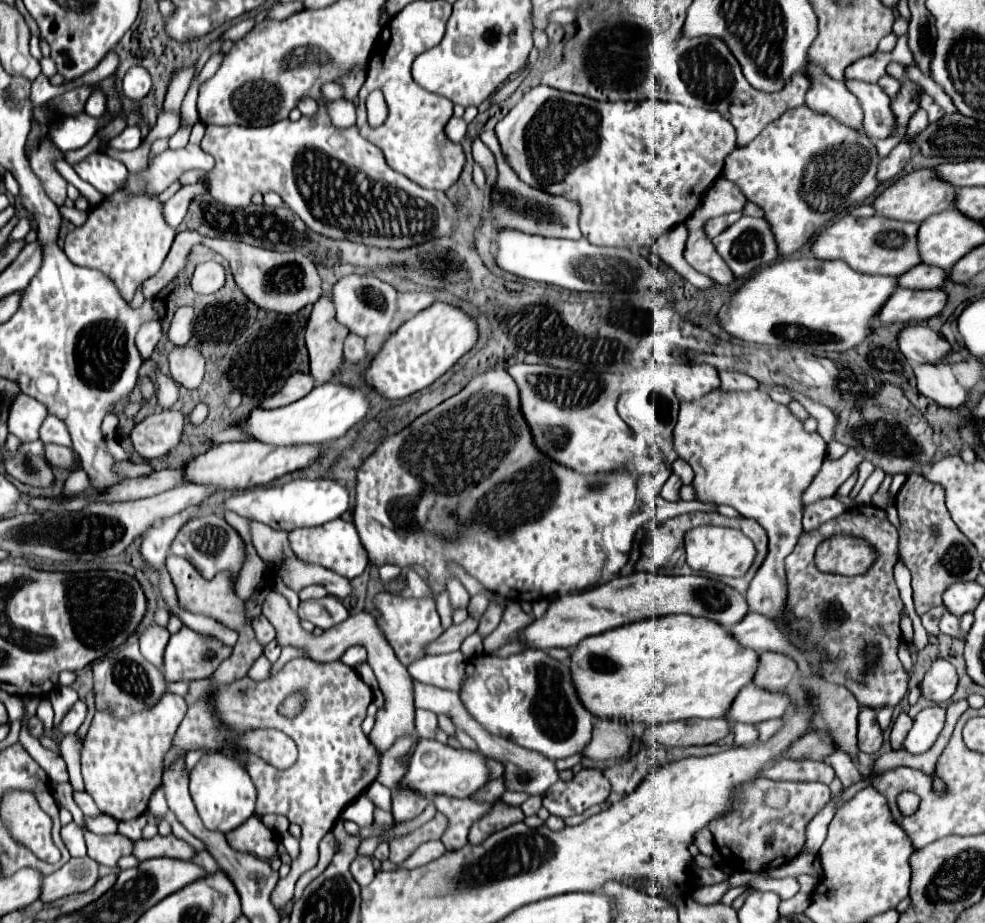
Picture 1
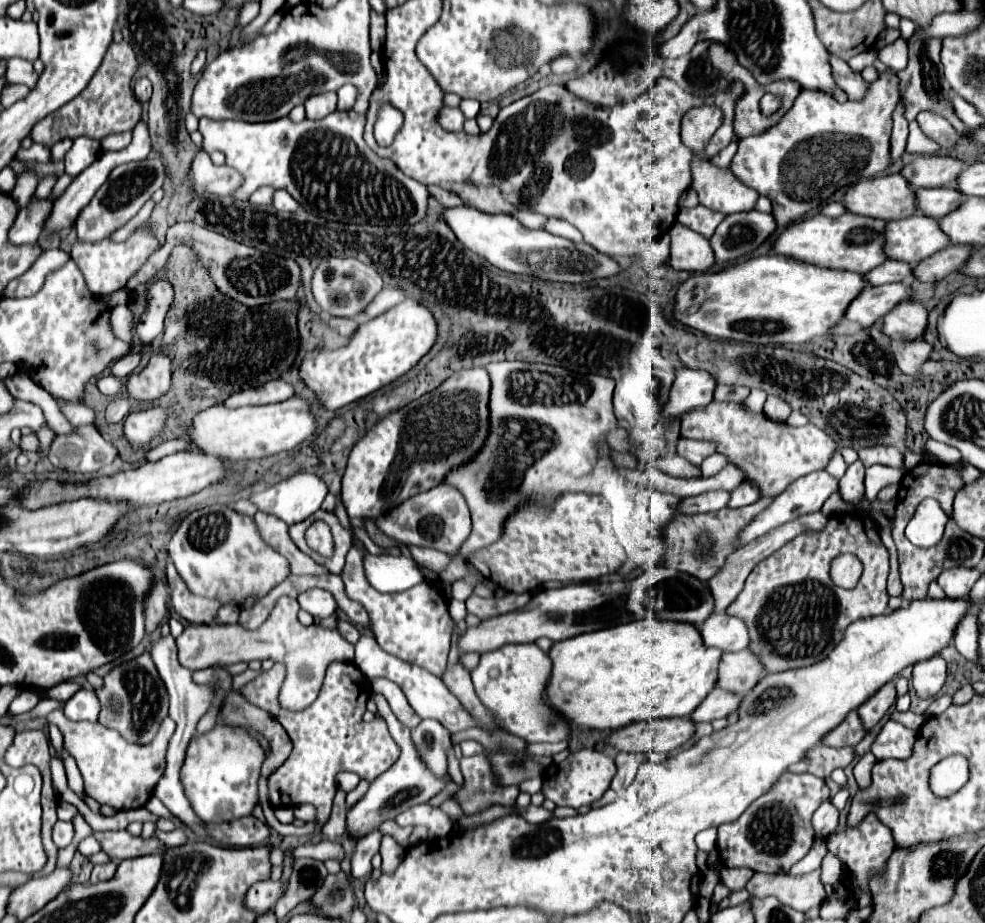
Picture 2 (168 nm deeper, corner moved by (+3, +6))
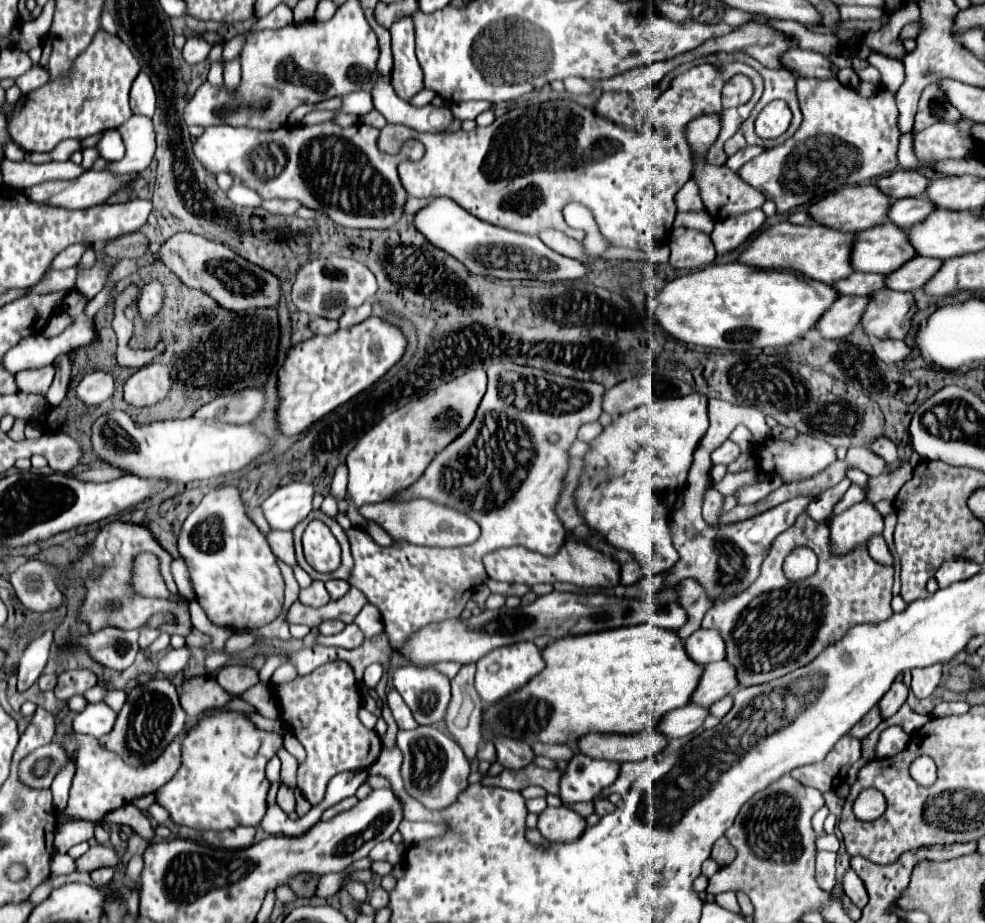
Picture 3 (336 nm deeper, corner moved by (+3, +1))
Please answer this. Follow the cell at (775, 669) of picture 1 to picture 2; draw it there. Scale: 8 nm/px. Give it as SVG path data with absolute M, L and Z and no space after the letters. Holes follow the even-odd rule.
M729 652L723 654L723 662L719 664L717 686L737 694L749 694L765 674L765 666L755 652Z

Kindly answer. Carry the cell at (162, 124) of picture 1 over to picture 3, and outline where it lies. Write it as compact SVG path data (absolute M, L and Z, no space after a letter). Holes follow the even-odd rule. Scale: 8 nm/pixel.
M131 115L131 117L127 119L127 123L123 123L117 131L121 133L121 137L123 137L123 141L125 141L127 153L125 153L125 157L123 157L121 161L111 163L107 169L109 169L109 171L115 171L115 173L135 173L135 171L139 173L139 171L147 169L147 167L151 165L151 161L153 161L155 147L157 147L152 120L143 119L141 115Z

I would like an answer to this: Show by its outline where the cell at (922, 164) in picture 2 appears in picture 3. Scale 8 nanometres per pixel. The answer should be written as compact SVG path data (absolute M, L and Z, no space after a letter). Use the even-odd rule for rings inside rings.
M897 169L887 177L879 179L875 185L889 197L889 199L903 199L903 197L921 197L923 187L927 187L929 179L925 179L919 171L905 171Z

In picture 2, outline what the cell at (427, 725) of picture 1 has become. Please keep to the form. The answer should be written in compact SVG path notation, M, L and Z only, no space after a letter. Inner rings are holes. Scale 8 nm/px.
M423 720L415 730L411 730L411 738L419 750L419 754L423 754L423 760L433 768L439 770L439 774L443 774L443 770L447 770L447 758L445 752L451 746L451 738L449 738L449 730L441 726L441 722L437 720Z

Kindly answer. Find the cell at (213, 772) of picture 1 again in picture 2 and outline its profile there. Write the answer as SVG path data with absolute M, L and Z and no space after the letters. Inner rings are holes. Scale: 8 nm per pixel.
M215 726L205 736L193 738L183 764L183 784L195 814L203 822L231 822L253 812L257 804L257 780L263 762L263 750L255 738L247 738L243 730L227 730Z

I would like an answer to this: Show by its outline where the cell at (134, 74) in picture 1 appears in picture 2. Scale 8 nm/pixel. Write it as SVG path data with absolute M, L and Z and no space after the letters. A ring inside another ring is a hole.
M145 76L135 78L133 80L133 90L135 90L137 100L149 100L149 96L151 96L151 82Z

